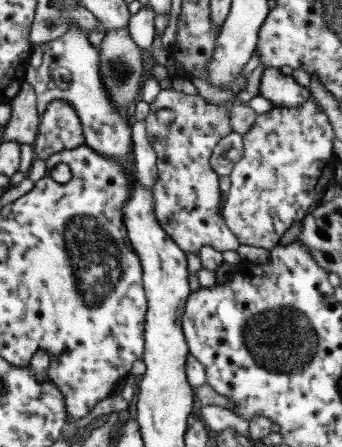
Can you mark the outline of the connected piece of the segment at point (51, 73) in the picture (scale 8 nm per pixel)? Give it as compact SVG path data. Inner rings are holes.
M73 24L59 39L45 44L43 65L38 70L30 68L26 81L33 85L37 92L37 106L42 115L48 105L55 100L67 101L75 107L81 117L85 133L85 145L105 155L109 159L121 159L121 163L133 167L136 160L133 157L134 139L132 118L125 116L109 94L103 72L101 72L101 52L87 36L85 28Z

